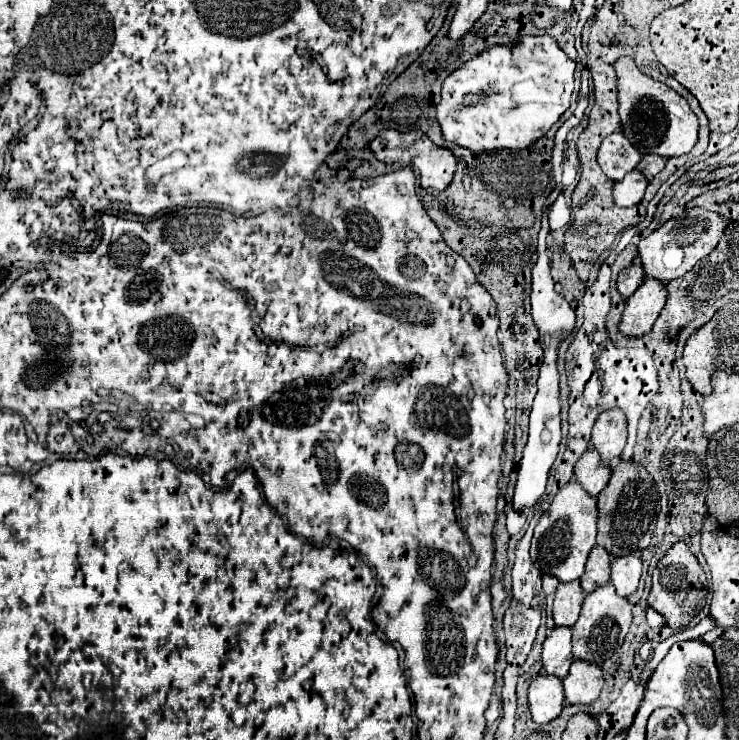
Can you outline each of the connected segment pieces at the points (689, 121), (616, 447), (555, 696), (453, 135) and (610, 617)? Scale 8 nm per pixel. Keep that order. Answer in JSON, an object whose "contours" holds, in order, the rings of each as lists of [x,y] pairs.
{"contours":[[[[630,56],[620,58],[616,62],[616,74],[618,74],[618,102],[620,102],[624,136],[642,154],[658,154],[664,158],[688,154],[698,142],[698,118],[690,110],[686,98],[682,98],[670,86],[642,74]]],[[[606,410],[598,416],[594,430],[592,430],[592,446],[600,452],[602,464],[612,464],[616,460],[628,438],[628,424],[622,410]]],[[[540,674],[532,680],[528,688],[530,714],[536,724],[548,724],[564,708],[564,688],[562,680],[550,674]]],[[[522,36],[508,46],[488,46],[486,52],[466,62],[442,84],[442,100],[436,106],[436,118],[442,128],[442,138],[476,154],[502,148],[528,148],[530,144],[546,136],[546,132],[568,110],[570,96],[574,90],[574,66],[576,62],[560,50],[552,36]]],[[[608,582],[604,586],[598,586],[592,594],[584,598],[582,612],[578,622],[572,626],[572,654],[574,658],[588,660],[594,664],[602,664],[604,660],[612,658],[612,654],[622,646],[624,636],[628,632],[632,620],[632,606],[626,598],[618,596],[614,586]]]]}

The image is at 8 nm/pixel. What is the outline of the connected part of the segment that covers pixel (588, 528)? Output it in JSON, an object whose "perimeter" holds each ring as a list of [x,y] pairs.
{"perimeter":[[[570,480],[552,498],[550,508],[540,516],[534,528],[534,538],[532,538],[532,548],[530,548],[534,566],[542,574],[556,576],[560,582],[578,580],[584,574],[588,552],[596,544],[596,518],[598,518],[596,498],[584,492],[584,488],[580,488],[576,480]]]}

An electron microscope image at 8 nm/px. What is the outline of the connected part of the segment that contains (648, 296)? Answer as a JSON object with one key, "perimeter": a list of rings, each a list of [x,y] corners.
{"perimeter":[[[646,278],[646,282],[626,300],[626,310],[622,314],[620,330],[626,336],[644,336],[652,330],[656,318],[666,304],[668,292],[666,284]]]}

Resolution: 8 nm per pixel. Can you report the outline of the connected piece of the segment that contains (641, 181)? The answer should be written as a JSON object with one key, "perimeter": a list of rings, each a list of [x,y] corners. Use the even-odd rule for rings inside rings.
{"perimeter":[[[638,170],[626,174],[624,180],[620,180],[620,182],[614,184],[614,198],[616,198],[616,204],[622,206],[622,208],[636,206],[636,204],[644,198],[646,186],[648,186],[648,178],[642,176]]]}

